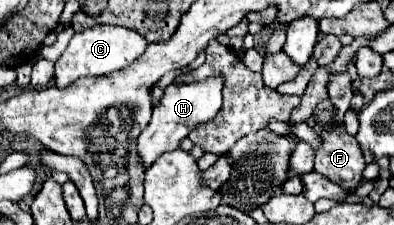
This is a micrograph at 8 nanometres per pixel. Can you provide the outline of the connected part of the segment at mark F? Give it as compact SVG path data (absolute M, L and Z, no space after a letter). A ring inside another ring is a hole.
M318 106L316 112L314 112L314 116L322 116L322 118L318 118L322 122L316 122L314 124L314 132L322 140L320 146L314 150L314 170L320 172L320 174L324 174L334 184L346 188L346 192L352 192L360 184L362 170L364 170L364 164L366 164L360 146L358 146L356 138L346 132L346 126L344 124L336 124L334 122L334 116L328 110L322 110Z

